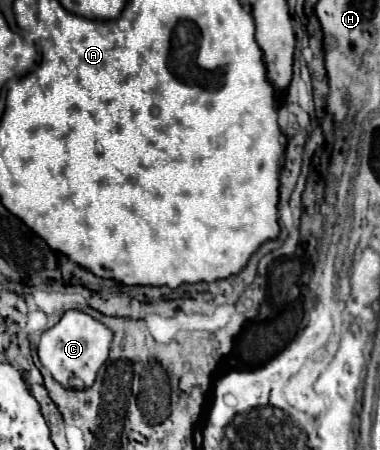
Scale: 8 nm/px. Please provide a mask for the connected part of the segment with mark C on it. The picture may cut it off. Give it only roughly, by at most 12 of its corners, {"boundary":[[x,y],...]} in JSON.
{"boundary":[[81,310],[43,332],[41,364],[65,388],[89,388],[113,332]]}

